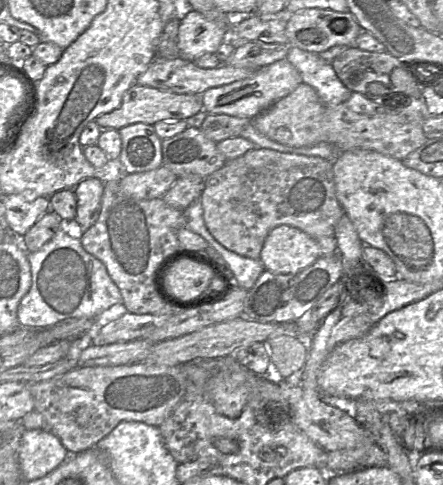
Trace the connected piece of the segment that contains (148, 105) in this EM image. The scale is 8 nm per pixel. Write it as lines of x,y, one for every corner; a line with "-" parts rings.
134,84
125,92
122,102
117,109
98,116
95,122
101,129
120,130
125,126
135,123
154,125
160,121
185,120
200,111
202,111
202,100
200,95
175,94

